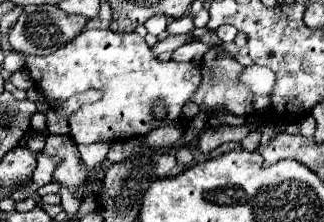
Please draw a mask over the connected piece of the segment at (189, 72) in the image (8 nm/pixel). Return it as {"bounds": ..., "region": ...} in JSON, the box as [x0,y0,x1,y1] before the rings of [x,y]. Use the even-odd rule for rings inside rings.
{"bounds":[21,28,203,144],"region":[[[111,28],[85,30],[65,48],[59,48],[49,56],[27,56],[25,52],[21,56],[25,58],[25,70],[49,108],[61,108],[69,96],[89,88],[105,92],[103,100],[79,108],[69,116],[75,144],[127,140],[175,122],[181,116],[183,104],[191,100],[203,78],[197,64],[157,60],[145,38],[135,32],[113,32]],[[155,102],[163,102],[167,108],[167,116],[161,120],[153,116]]]}

